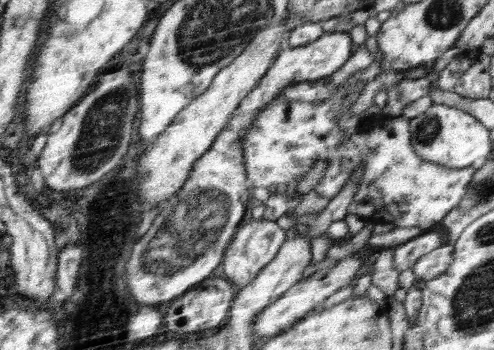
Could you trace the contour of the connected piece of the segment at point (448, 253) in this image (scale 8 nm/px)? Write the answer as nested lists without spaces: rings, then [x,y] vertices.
[[[446,243],[422,256],[412,268],[416,282],[421,284],[446,272],[454,260],[454,249],[453,244]]]

